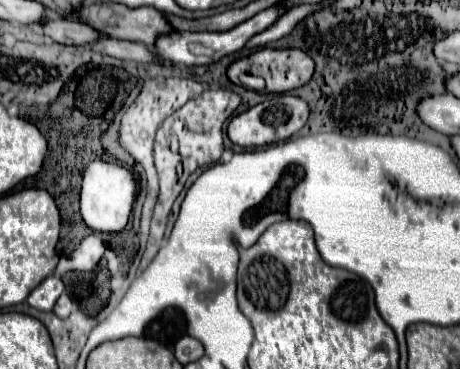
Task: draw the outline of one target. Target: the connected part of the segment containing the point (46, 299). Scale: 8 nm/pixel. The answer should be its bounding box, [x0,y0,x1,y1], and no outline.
[28,276,64,312]

